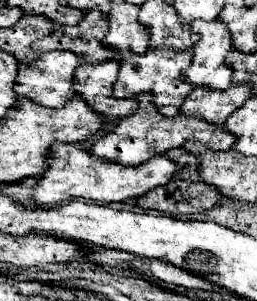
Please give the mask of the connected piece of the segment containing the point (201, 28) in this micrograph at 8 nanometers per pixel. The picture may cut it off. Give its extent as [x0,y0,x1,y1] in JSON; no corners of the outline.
[182,20,232,88]

